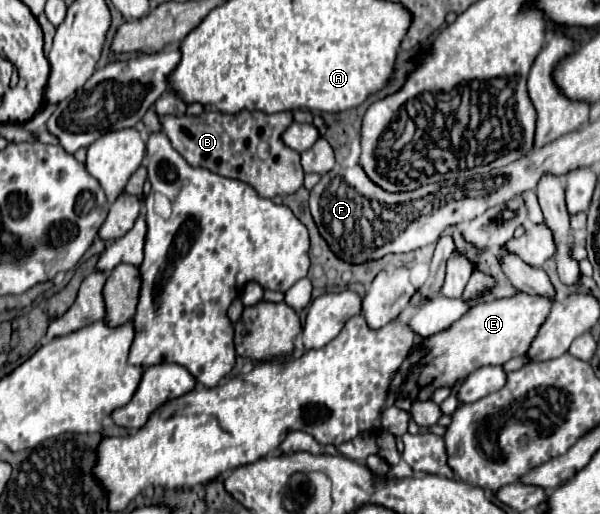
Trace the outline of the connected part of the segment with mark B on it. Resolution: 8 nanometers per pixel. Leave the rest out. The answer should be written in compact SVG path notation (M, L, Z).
M208 111L198 117L162 117L162 129L170 139L172 147L190 163L212 173L240 179L256 189L260 197L290 195L302 187L304 171L300 165L300 153L286 147L282 133L292 123L292 111L262 113L262 111L240 111L220 113Z

